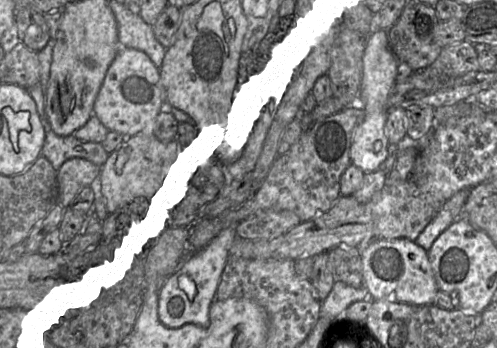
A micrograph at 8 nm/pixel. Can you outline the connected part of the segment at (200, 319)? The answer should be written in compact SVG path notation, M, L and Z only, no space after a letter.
M235 225L222 229L203 249L187 256L180 267L166 279L158 298L158 317L163 325L168 328L179 328L188 323L193 323L203 328L207 328L210 325L210 306L216 299L222 272L236 236Z

